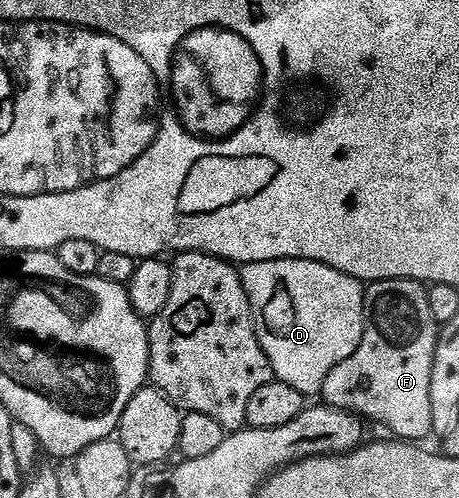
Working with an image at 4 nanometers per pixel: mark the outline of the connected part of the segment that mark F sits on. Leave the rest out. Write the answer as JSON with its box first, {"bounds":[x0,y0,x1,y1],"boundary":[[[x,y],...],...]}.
{"bounds":[321,278,440,444],"boundary":[[[408,278],[374,280],[365,287],[366,327],[360,348],[328,374],[322,385],[321,401],[334,410],[356,414],[367,423],[379,422],[398,440],[418,444],[434,434],[432,420],[432,368],[440,333],[439,319],[429,304],[427,287]]]}

